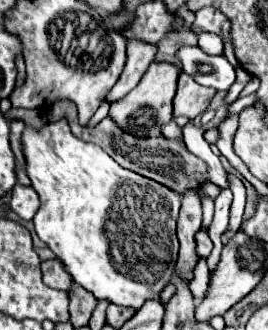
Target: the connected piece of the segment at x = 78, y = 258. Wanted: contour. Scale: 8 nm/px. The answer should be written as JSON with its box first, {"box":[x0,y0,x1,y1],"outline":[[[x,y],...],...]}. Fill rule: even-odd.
{"box":[22,119,180,311],"outline":[[[66,119],[46,123],[40,131],[26,127],[22,145],[26,173],[32,181],[32,189],[40,197],[40,209],[34,217],[36,233],[52,249],[56,259],[62,261],[72,281],[90,291],[98,301],[104,299],[134,311],[138,311],[148,299],[156,299],[170,283],[178,259],[176,219],[180,211],[180,195],[120,167],[106,151],[102,151],[102,147],[74,137]]]}

